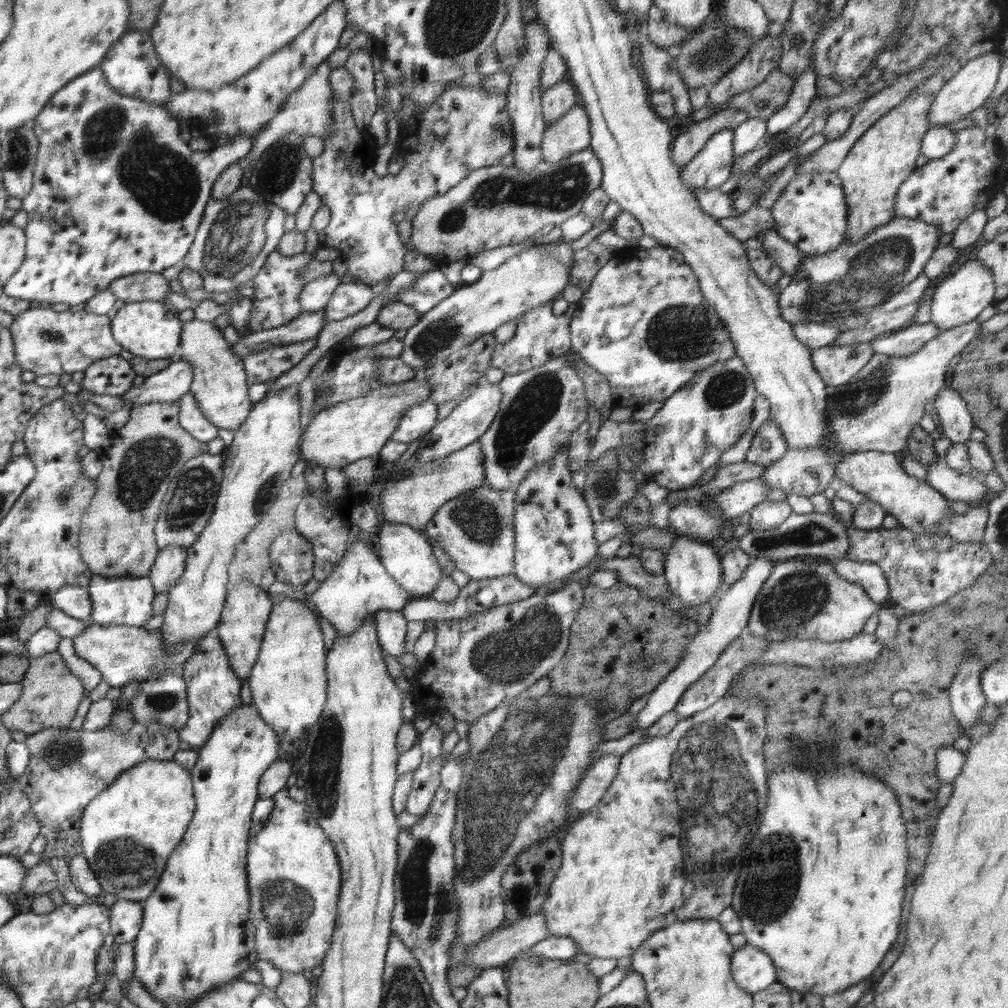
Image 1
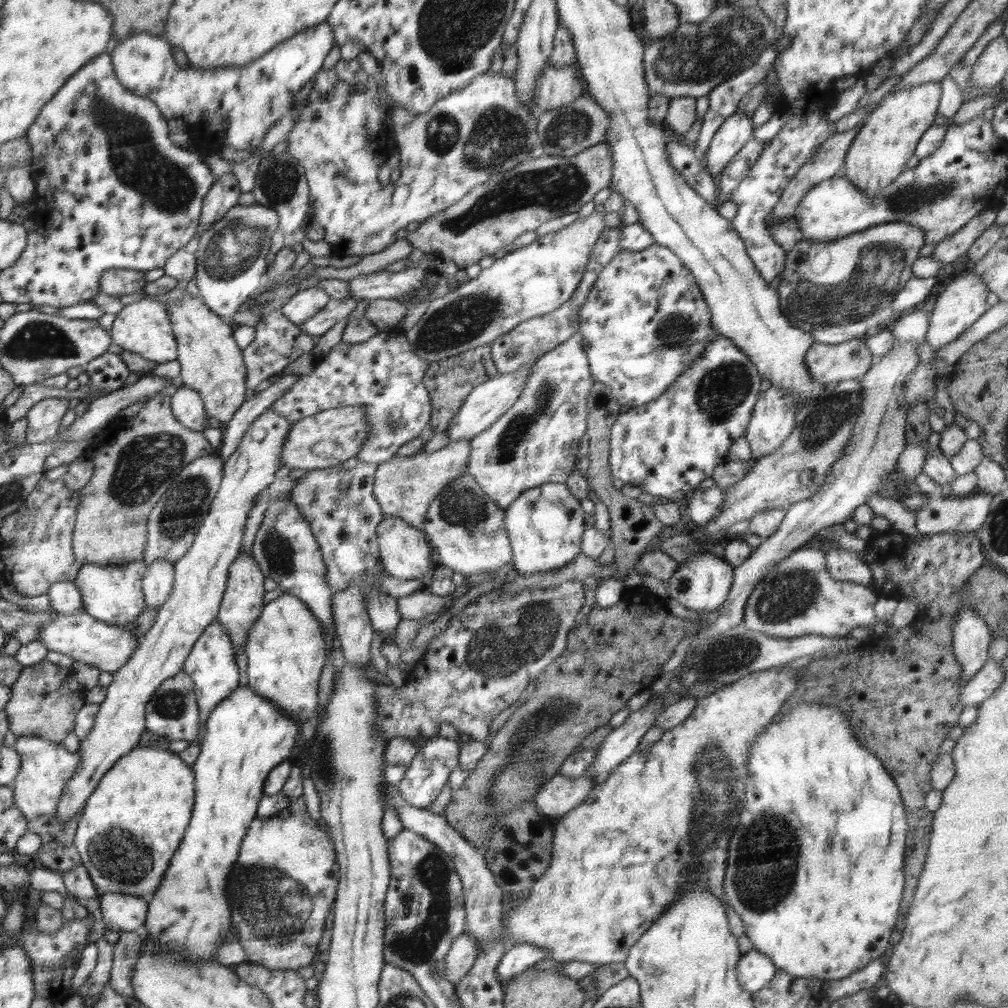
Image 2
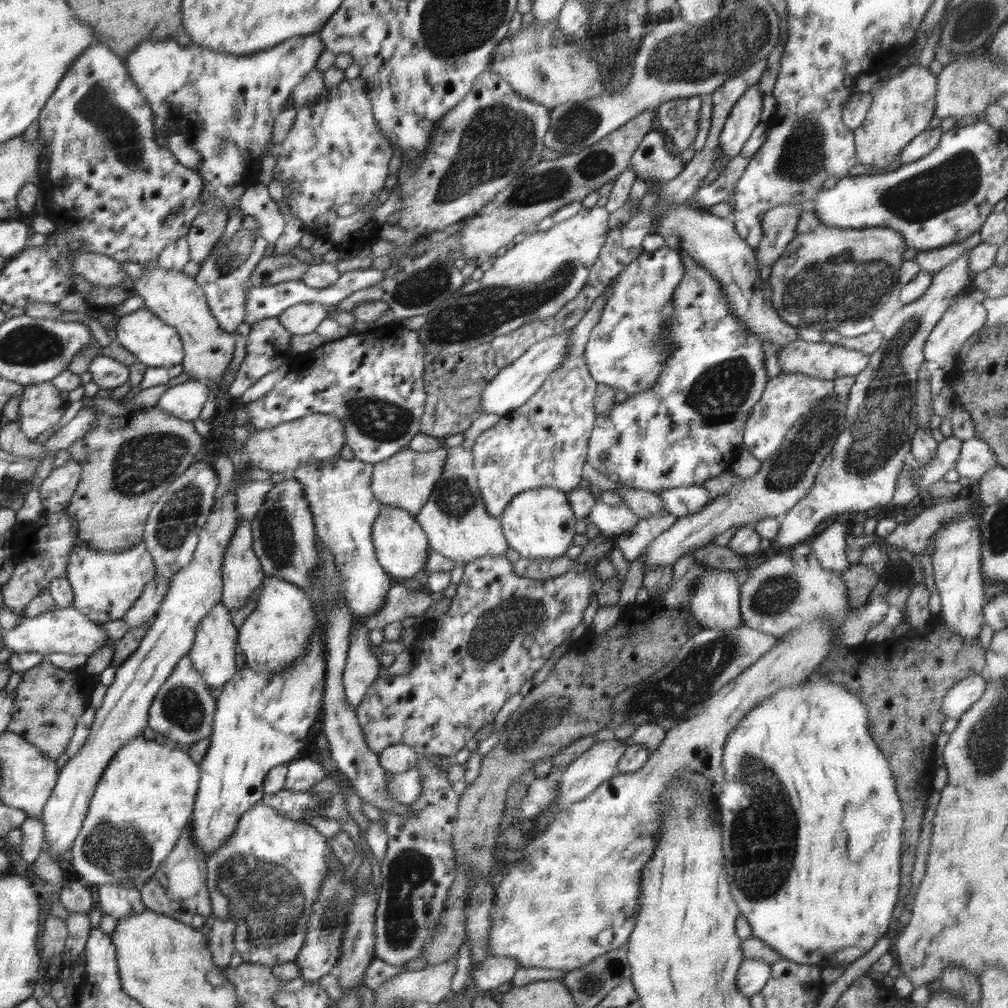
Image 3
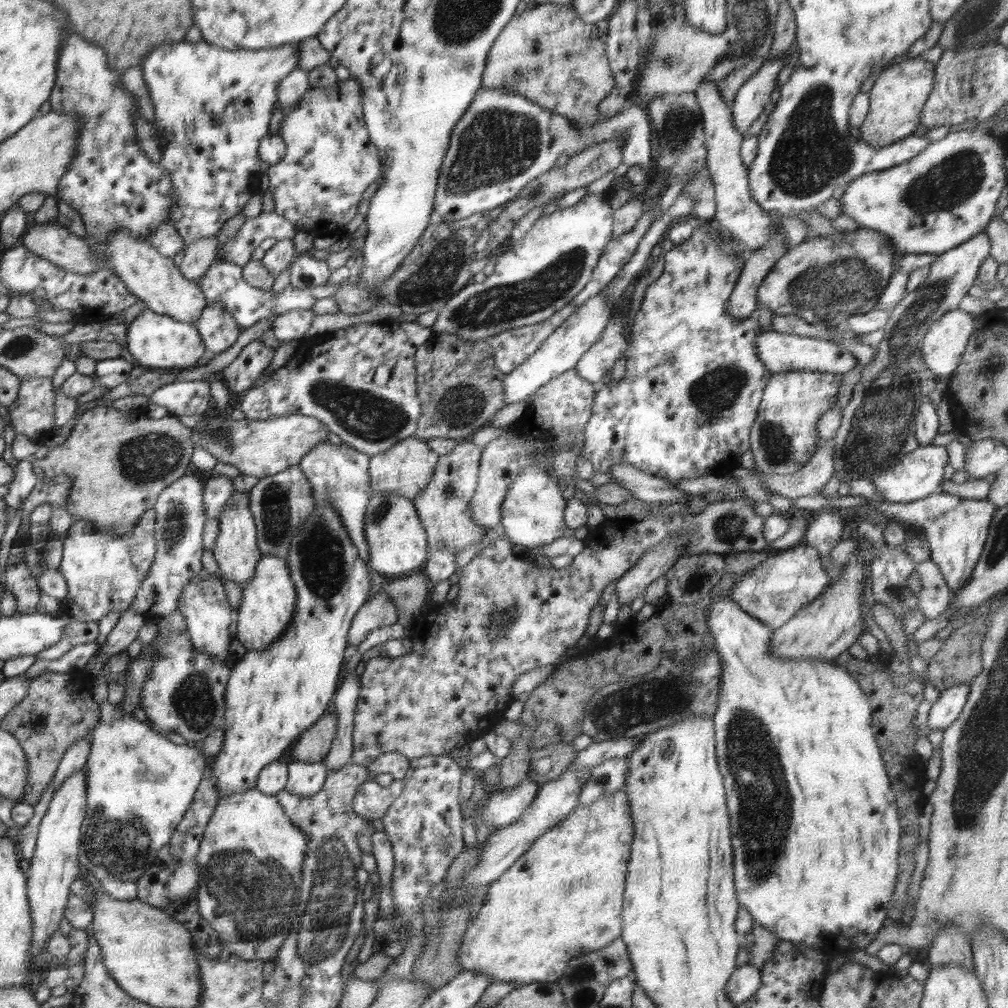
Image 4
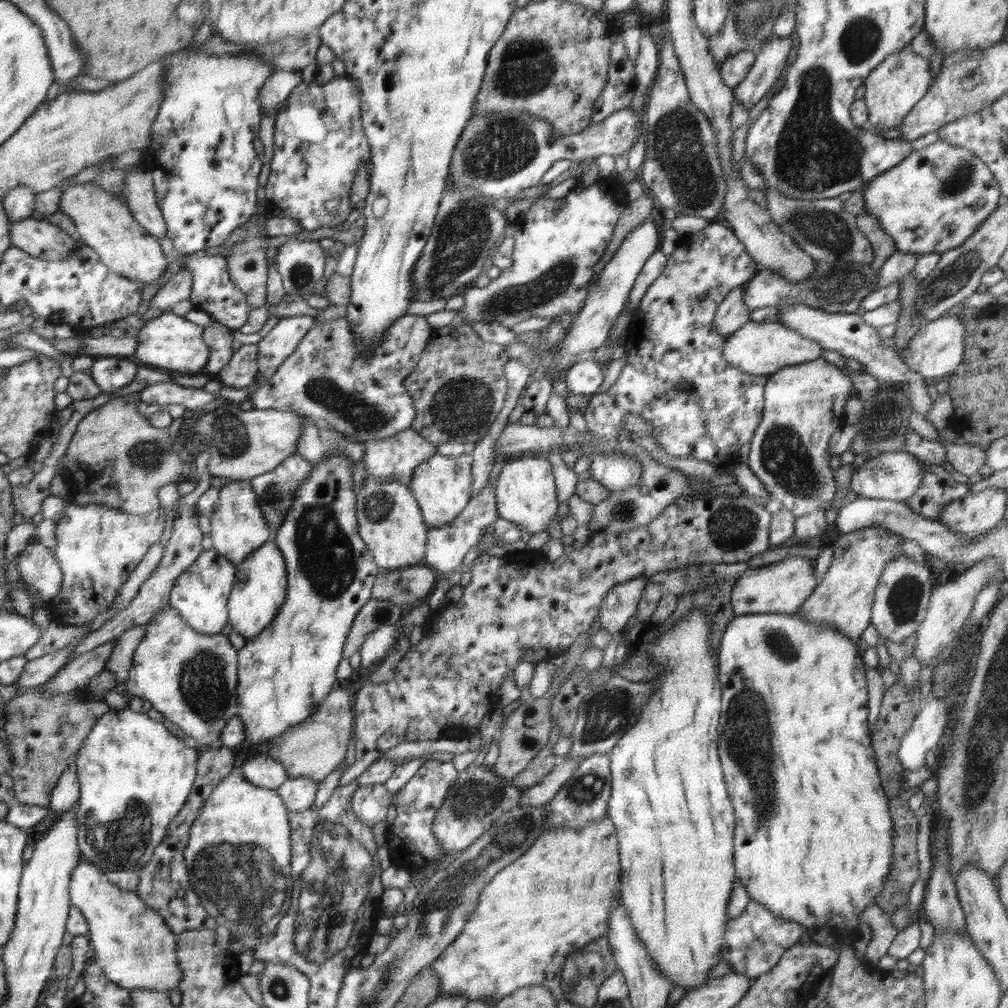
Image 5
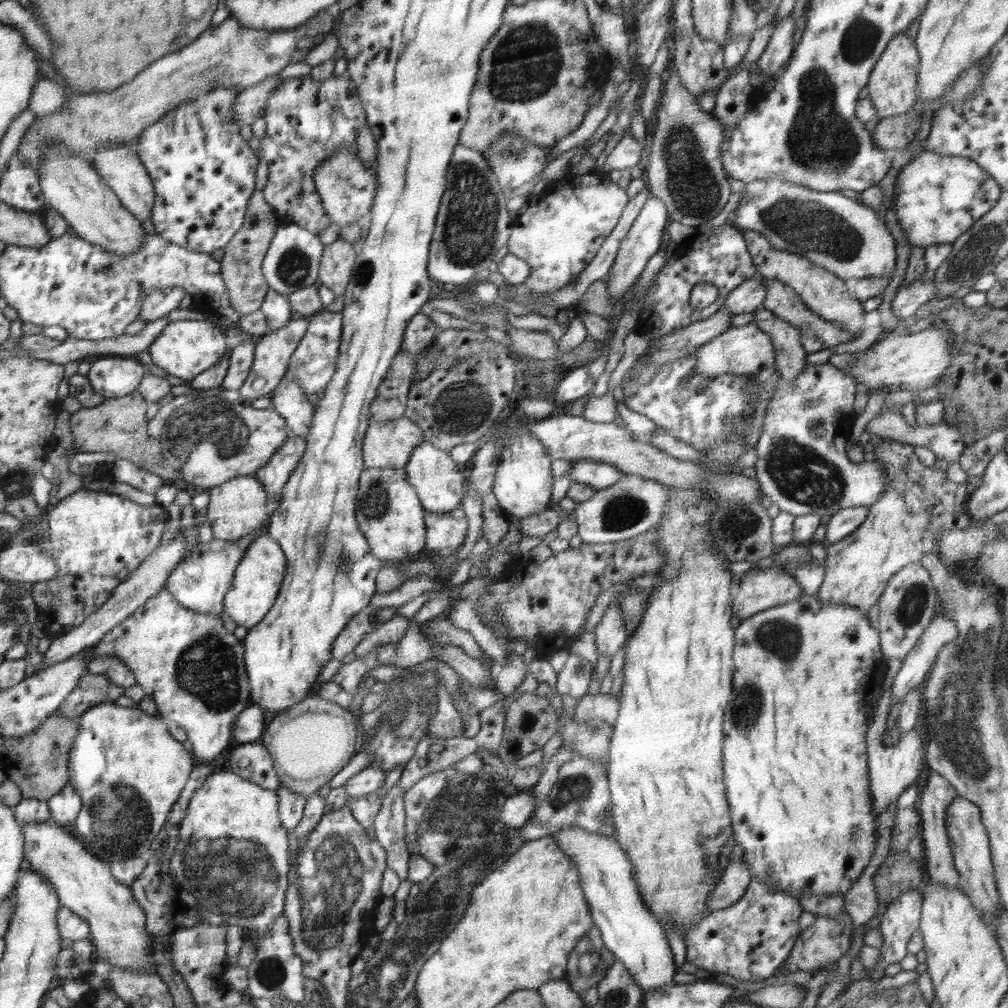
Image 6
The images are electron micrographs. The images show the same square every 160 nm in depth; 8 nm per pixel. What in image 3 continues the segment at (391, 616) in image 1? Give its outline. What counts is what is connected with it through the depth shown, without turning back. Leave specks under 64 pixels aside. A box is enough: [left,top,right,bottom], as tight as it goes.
[291,455,393,618]

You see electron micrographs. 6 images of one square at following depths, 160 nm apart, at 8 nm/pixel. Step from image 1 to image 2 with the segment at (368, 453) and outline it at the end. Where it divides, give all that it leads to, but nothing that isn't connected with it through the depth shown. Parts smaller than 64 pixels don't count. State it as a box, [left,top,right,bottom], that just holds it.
[283,405,369,470]

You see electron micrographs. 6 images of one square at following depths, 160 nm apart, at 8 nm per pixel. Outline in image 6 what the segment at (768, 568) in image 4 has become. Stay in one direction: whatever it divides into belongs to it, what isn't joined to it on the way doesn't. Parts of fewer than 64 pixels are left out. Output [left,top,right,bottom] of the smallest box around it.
[733,567,803,620]

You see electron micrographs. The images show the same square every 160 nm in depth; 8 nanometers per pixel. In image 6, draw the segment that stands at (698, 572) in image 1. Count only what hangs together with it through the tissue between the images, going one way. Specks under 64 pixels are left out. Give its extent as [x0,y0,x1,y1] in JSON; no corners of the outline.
[722,595,889,898]

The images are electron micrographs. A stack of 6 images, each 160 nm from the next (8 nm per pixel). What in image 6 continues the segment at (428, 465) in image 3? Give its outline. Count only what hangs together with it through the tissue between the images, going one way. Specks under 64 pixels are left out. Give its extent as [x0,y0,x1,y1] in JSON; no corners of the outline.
[363,416,423,469]

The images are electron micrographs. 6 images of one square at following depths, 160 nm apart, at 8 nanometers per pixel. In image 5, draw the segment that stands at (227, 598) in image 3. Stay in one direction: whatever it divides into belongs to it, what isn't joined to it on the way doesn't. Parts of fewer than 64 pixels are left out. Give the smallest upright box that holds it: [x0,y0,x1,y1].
[209,479,271,567]

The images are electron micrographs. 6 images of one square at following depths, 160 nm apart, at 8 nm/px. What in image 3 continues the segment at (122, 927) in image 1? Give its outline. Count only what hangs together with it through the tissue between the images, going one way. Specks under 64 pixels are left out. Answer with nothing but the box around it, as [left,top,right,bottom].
[94,885,146,918]

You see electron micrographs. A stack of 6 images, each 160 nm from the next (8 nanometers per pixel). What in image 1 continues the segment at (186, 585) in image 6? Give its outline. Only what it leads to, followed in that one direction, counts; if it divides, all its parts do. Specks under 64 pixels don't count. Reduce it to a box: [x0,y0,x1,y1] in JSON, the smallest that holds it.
[179,629,242,751]

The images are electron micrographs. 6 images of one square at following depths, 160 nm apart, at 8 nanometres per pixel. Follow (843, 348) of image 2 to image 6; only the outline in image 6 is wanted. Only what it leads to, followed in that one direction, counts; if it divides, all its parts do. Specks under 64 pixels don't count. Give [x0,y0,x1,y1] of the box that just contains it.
[691,322,775,377]

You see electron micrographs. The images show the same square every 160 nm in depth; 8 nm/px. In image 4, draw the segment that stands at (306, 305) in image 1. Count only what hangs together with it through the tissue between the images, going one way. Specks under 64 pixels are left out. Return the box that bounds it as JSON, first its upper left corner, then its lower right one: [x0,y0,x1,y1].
[270,309,314,341]

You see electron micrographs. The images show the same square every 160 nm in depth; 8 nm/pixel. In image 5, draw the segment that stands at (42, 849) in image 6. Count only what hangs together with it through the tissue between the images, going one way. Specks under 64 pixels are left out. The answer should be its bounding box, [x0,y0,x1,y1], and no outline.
[70,858,183,992]

